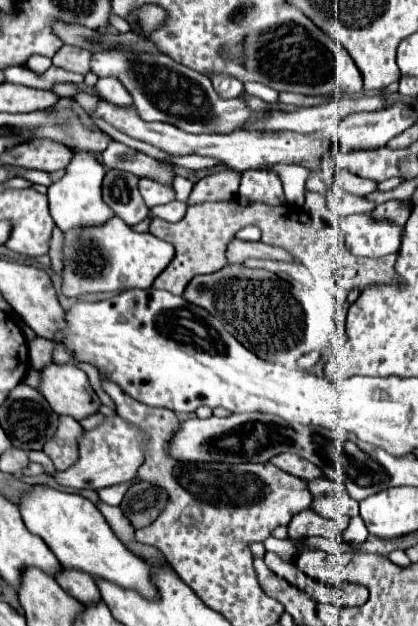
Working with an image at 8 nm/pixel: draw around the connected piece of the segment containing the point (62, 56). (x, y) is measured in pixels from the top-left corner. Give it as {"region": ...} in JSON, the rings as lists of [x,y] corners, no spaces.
{"region":[[[63,46],[57,52],[57,56],[53,56],[55,66],[65,68],[69,72],[77,72],[81,76],[89,72],[89,60],[91,60],[91,52],[83,48],[75,48],[75,46]]]}

